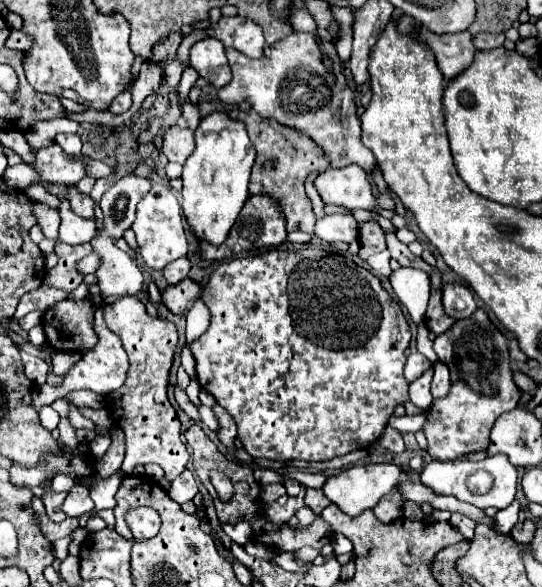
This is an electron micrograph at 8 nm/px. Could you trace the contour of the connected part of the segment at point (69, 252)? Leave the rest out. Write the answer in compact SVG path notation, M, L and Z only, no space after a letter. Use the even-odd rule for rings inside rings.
M58 243L54 251L58 255L58 265L46 273L44 283L70 293L82 283L82 275L76 271L76 261L80 261L84 255L88 255L92 251L92 247L90 247L90 243L86 243L86 245Z

